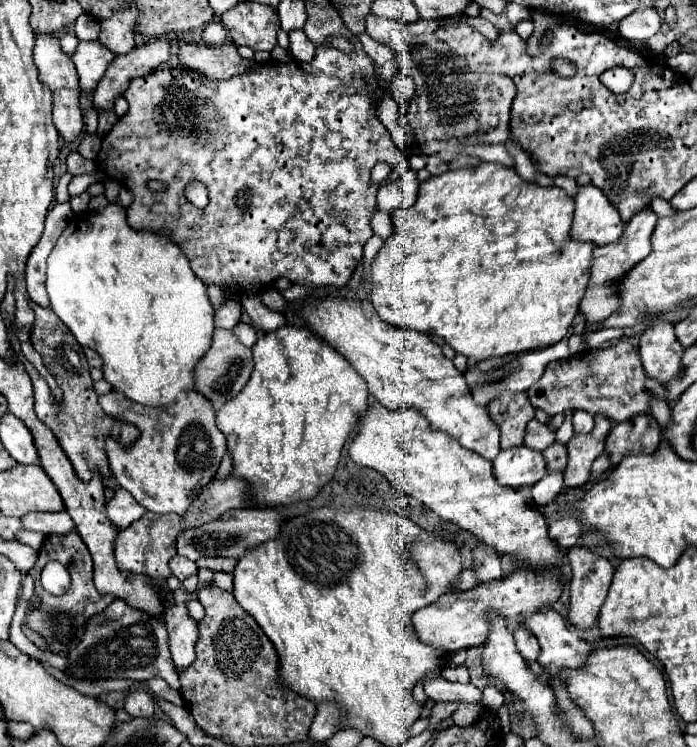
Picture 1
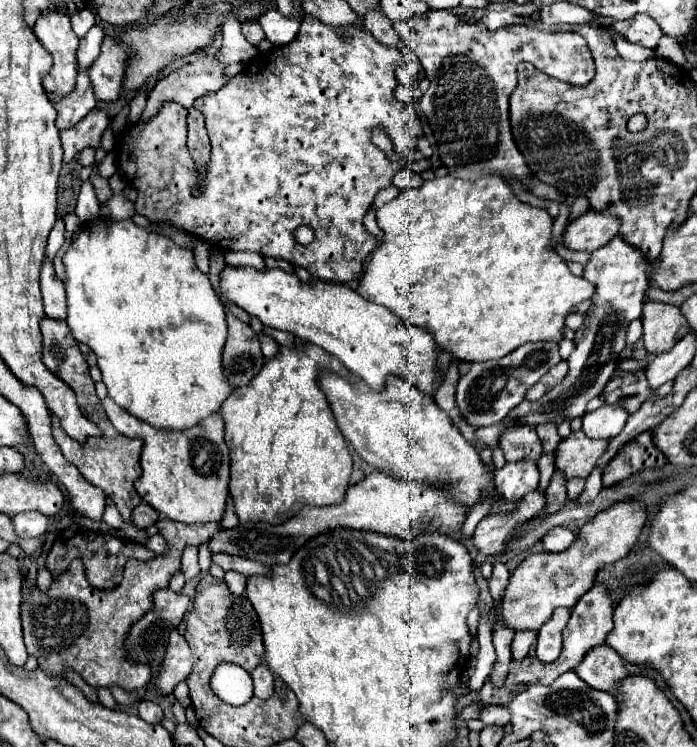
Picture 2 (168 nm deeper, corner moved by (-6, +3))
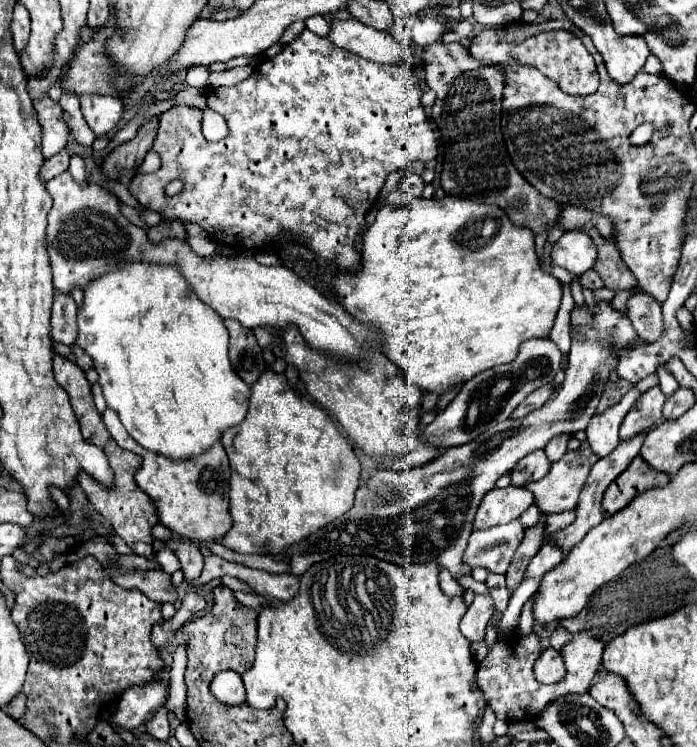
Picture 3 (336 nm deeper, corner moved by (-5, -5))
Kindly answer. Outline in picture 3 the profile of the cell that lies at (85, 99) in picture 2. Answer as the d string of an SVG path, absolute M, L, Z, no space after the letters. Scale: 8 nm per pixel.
M43 94L41 98L33 100L33 104L39 116L39 124L43 128L43 156L51 158L67 146L71 130L63 118L63 108L59 106L59 102L51 100L49 94Z

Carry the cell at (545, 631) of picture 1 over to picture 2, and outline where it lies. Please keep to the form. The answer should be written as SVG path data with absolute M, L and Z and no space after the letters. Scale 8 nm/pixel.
M602 644L598 648L592 648L584 656L582 664L576 668L576 674L590 688L616 694L618 680L624 680L624 676L628 676L628 670L620 654L616 654L610 646Z

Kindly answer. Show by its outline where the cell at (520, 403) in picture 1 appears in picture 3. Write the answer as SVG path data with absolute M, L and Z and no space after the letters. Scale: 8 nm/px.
M535 450L529 456L521 458L517 462L517 466L511 470L511 484L515 486L523 486L531 480L539 480L543 478L551 468L551 462L547 460L543 450Z

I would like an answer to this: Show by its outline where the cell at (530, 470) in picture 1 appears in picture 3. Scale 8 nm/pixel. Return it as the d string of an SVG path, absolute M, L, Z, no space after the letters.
M513 486L507 488L493 488L483 496L477 516L475 516L475 528L489 528L497 524L507 524L513 518L519 518L531 504L535 502L535 496L525 486Z

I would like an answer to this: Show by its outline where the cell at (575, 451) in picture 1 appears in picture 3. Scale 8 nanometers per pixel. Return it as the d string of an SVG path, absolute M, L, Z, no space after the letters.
M581 442L581 446L577 450L569 450L561 460L553 462L547 476L543 476L541 480L535 480L531 484L525 484L525 488L529 488L535 494L535 504L539 506L541 514L573 510L577 506L583 484L589 478L589 472L597 460L599 460L599 456L595 456L595 452L589 448L589 444Z

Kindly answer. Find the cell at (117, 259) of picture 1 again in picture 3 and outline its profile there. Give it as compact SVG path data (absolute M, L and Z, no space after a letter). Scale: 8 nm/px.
M129 260L127 264L121 264L119 268L115 268L113 272L109 270L105 274L97 276L95 280L91 280L83 288L83 292L85 292L85 298L83 298L83 306L77 312L77 342L75 344L79 348L83 348L93 358L93 364L95 364L95 370L99 374L99 384L103 388L103 396L107 400L107 406L119 414L127 432L143 448L159 452L159 454L169 456L173 460L185 460L187 456L195 456L199 452L207 450L207 446L215 444L227 428L239 424L245 418L251 390L243 384L243 380L239 380L239 376L235 376L231 362L227 358L229 332L223 324L223 318L211 306L207 306L203 300L199 300L199 296L195 296L189 282L183 278L183 274L179 272L179 268L175 264L149 264L143 260Z

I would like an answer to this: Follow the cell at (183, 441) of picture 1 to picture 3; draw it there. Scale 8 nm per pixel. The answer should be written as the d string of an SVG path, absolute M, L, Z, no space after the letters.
M109 408L103 412L103 422L121 448L143 456L143 464L139 468L139 474L135 474L135 480L139 488L153 500L159 522L163 526L183 538L197 540L217 540L229 532L233 526L233 520L229 516L229 460L221 442L213 444L199 456L187 460L171 460L139 446L123 428L119 416Z

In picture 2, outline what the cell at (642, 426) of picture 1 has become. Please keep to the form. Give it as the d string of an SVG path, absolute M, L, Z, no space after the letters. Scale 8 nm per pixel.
M642 432L636 440L628 442L618 456L602 470L604 488L630 478L634 472L642 472L648 468L662 468L666 458L652 442L652 432Z

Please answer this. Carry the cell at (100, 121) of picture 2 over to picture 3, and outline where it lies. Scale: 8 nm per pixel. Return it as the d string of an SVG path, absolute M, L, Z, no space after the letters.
M61 150L59 154L45 160L41 176L43 176L43 180L51 180L51 178L59 176L61 172L67 172L67 168L69 168L69 152Z

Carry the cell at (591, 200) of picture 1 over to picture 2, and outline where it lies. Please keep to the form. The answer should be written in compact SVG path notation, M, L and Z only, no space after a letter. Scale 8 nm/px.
M588 210L580 218L576 218L572 224L566 226L562 244L568 250L586 250L594 252L596 248L602 248L610 242L612 236L618 234L620 222L606 212L594 212Z

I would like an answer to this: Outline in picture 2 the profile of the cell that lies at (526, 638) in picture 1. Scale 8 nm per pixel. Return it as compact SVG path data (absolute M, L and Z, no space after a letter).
M556 608L552 618L538 630L536 658L544 664L554 662L562 652L562 630L570 618L570 608Z

